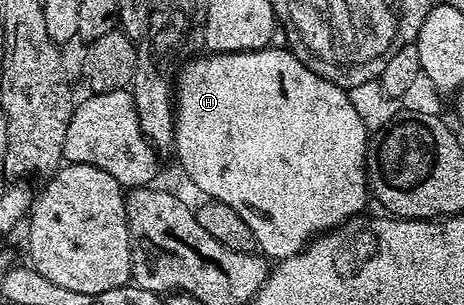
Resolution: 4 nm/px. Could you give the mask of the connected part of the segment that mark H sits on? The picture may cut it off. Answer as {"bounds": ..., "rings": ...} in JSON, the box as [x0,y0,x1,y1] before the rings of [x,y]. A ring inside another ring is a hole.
{"bounds":[173,45,369,261],"rings":[[[272,45],[262,47],[260,51],[221,51],[218,53],[199,53],[187,60],[179,68],[175,81],[175,145],[173,155],[179,158],[185,174],[191,178],[191,183],[209,199],[216,199],[229,209],[237,209],[249,229],[253,229],[255,246],[268,260],[278,261],[288,259],[303,250],[316,235],[338,227],[347,219],[364,210],[369,203],[369,188],[367,186],[367,140],[369,132],[357,115],[350,97],[344,88],[333,85],[325,77],[313,73],[303,64],[294,50],[286,51],[283,47]]]}

